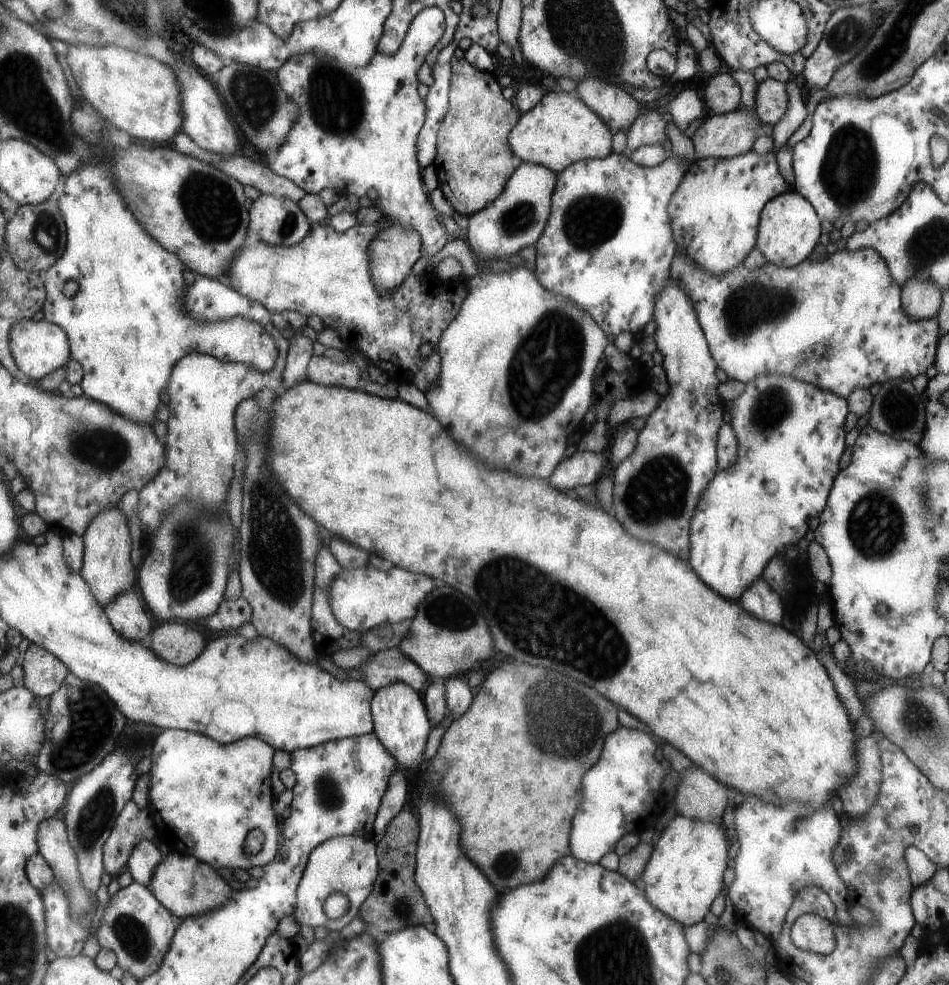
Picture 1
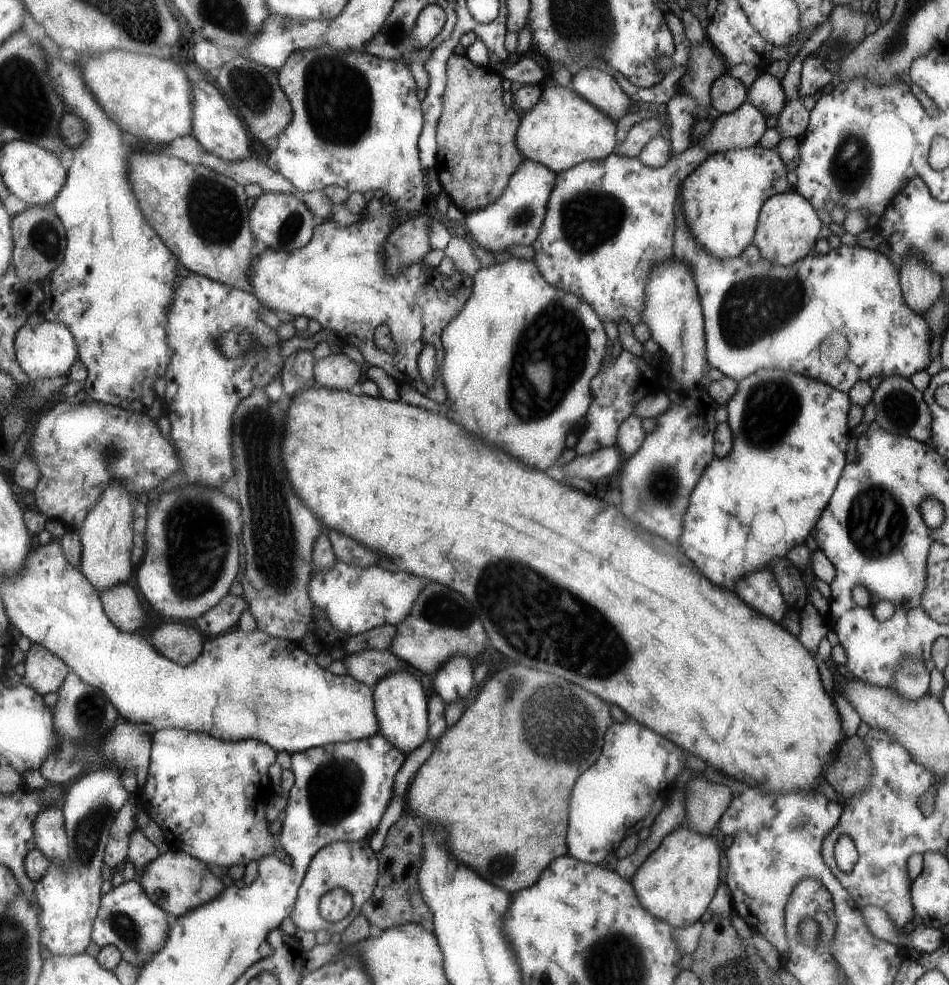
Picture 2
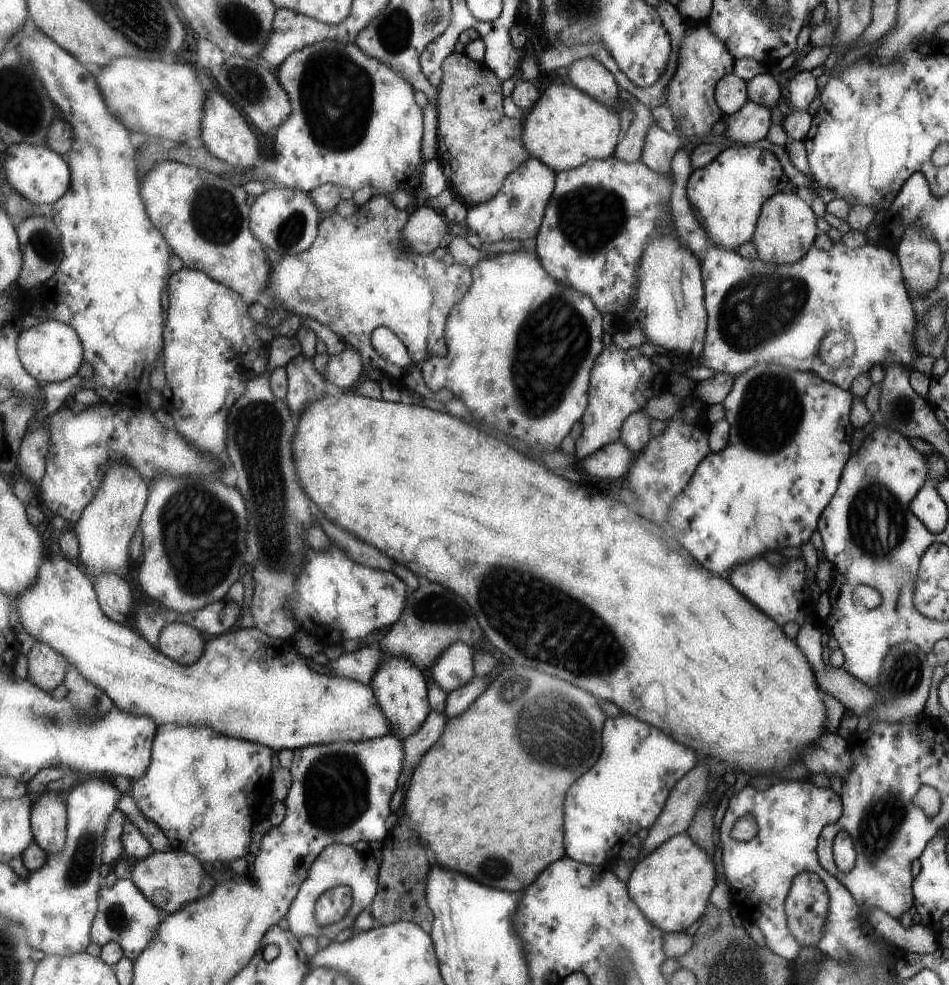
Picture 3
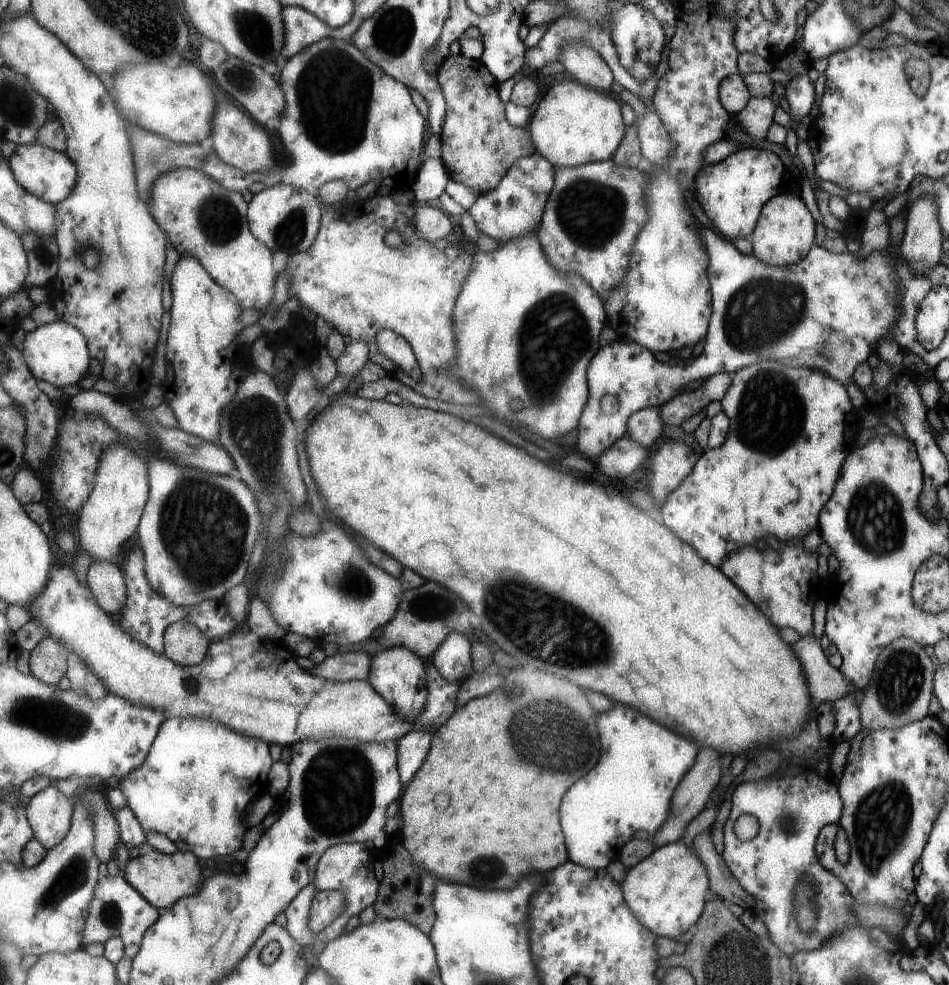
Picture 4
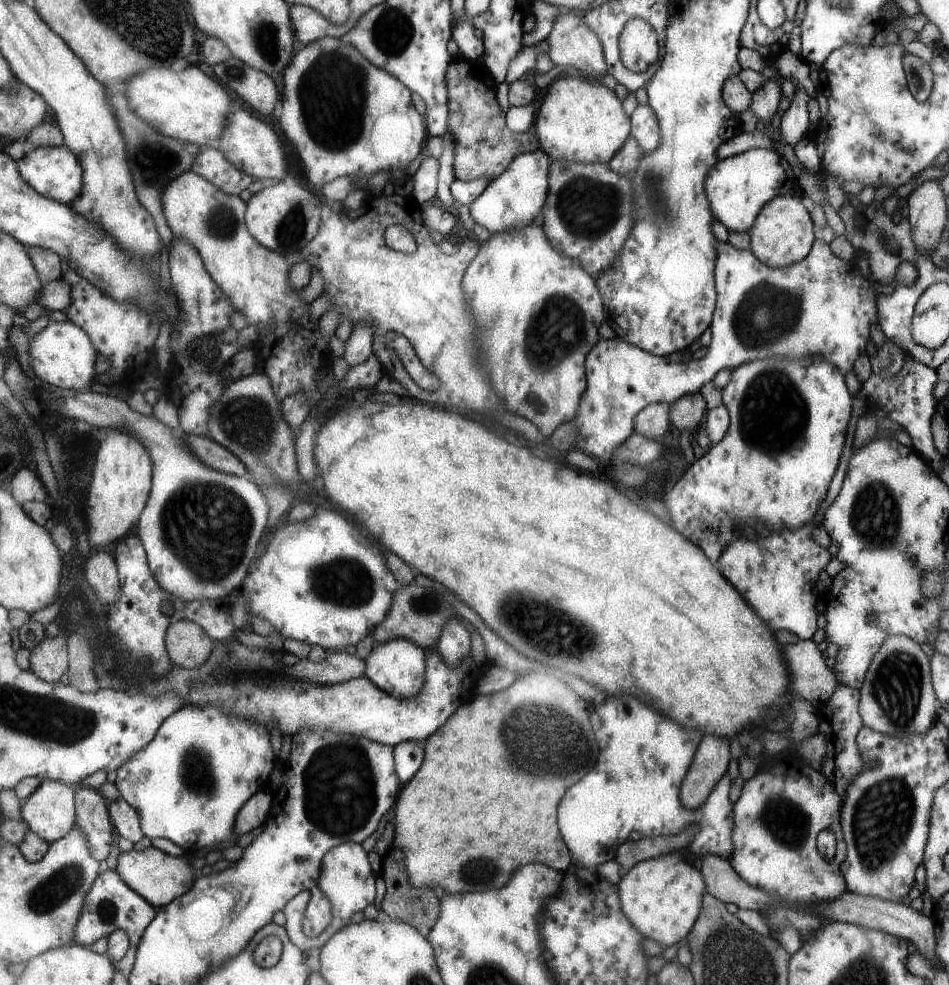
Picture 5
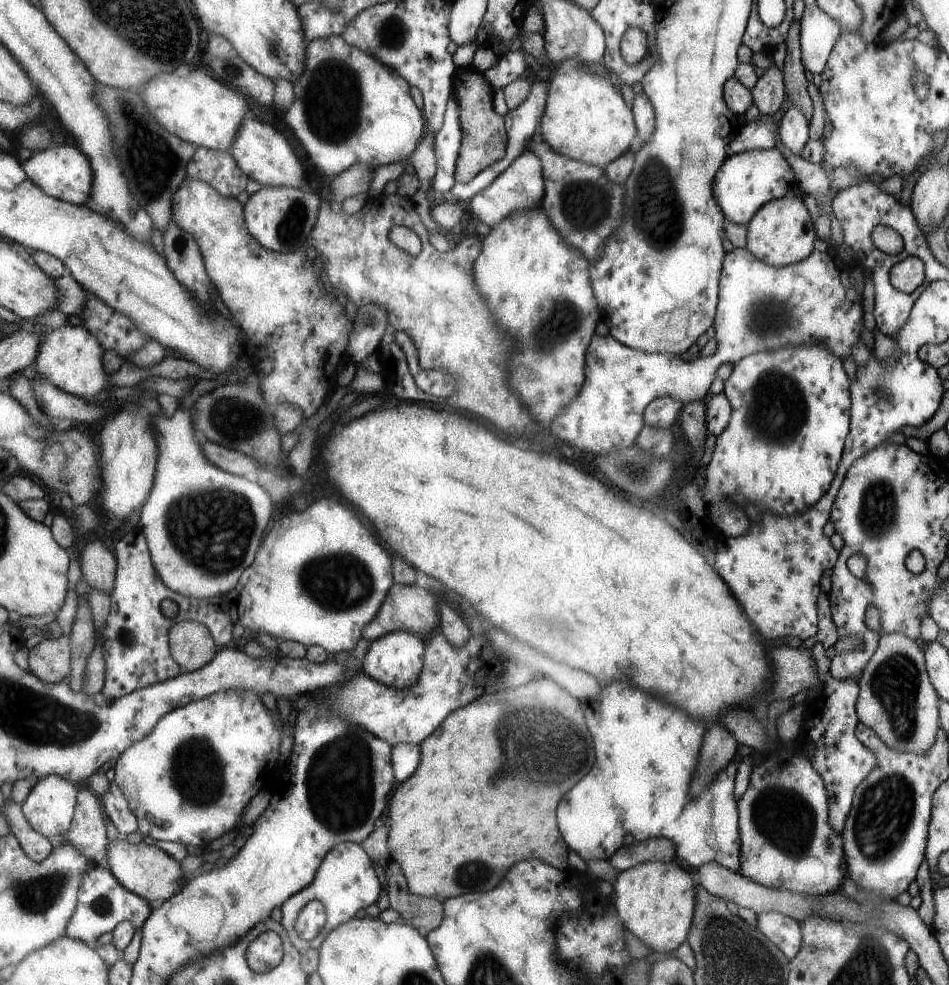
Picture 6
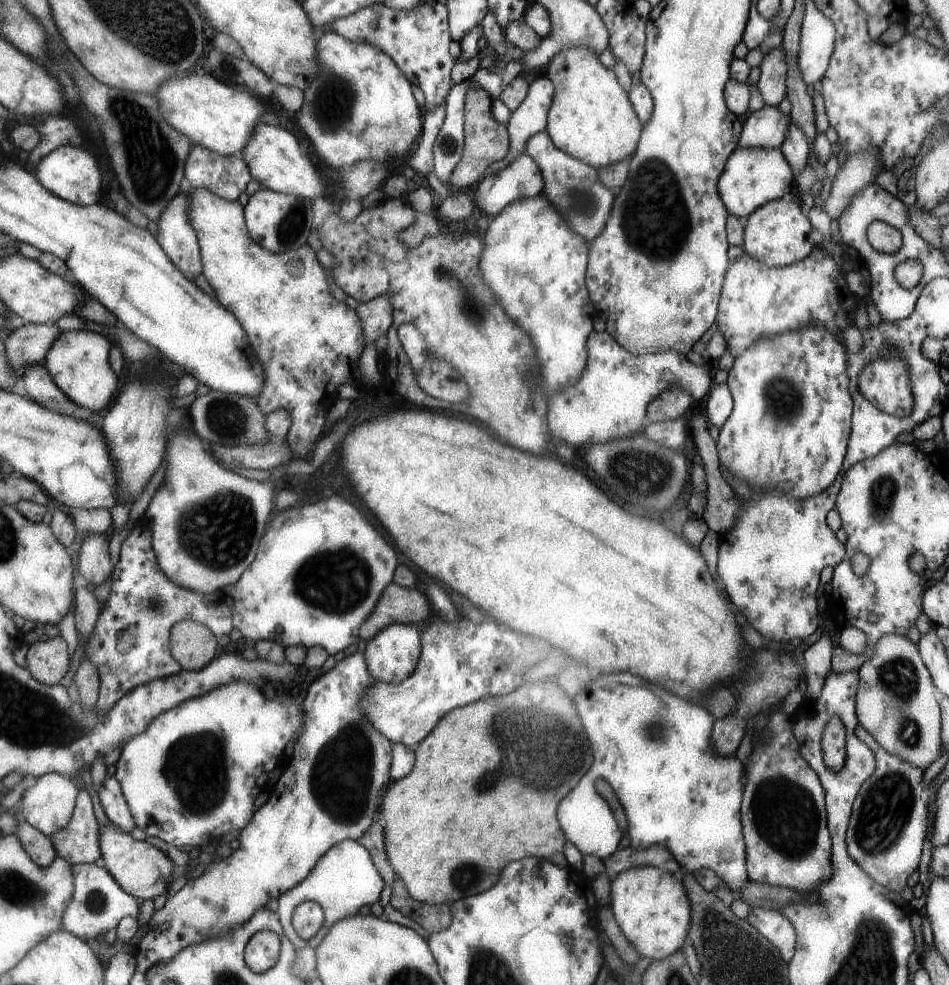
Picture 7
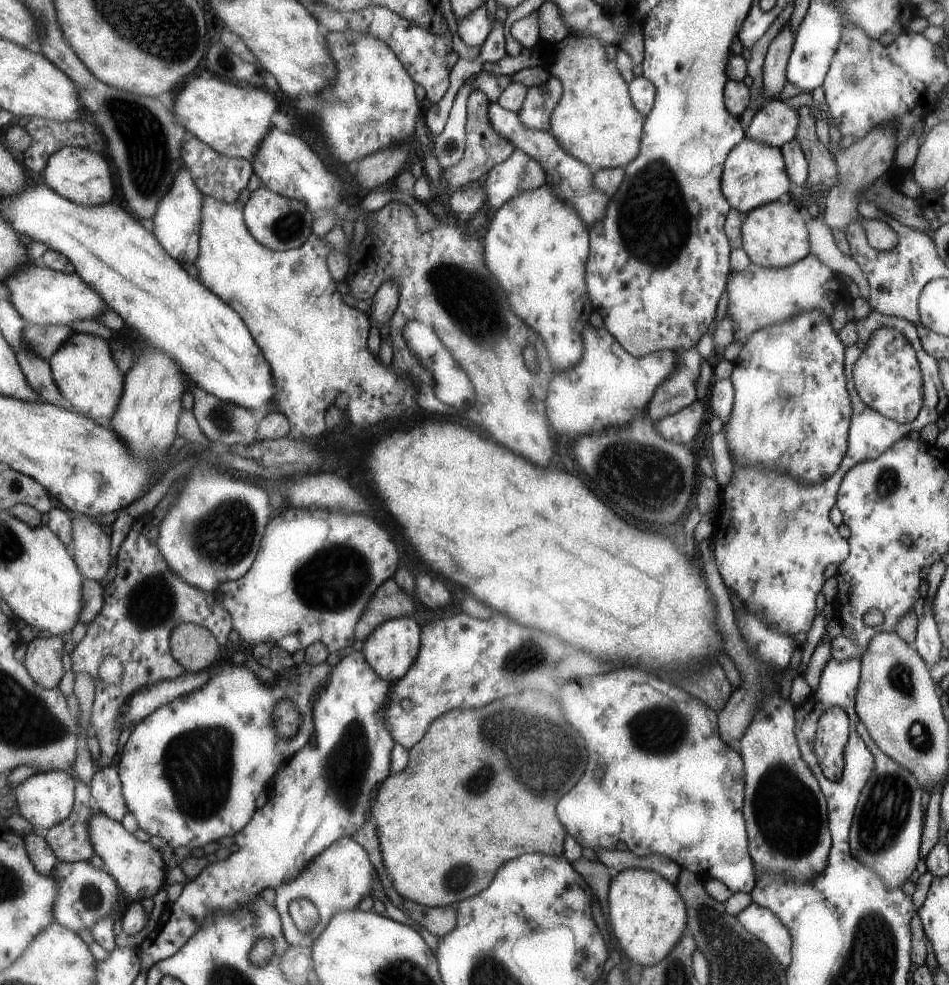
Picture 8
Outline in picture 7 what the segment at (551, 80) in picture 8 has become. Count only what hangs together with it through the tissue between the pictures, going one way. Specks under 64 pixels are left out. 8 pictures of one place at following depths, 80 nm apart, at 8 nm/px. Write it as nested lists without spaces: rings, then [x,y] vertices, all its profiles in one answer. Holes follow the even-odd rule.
[[[544,74],[535,77],[528,84],[525,98],[510,113],[505,124],[509,137],[507,152],[501,160],[487,165],[481,173],[481,178],[499,172],[499,169],[509,164],[515,157],[523,156],[528,138],[536,132],[543,131],[547,124],[548,108],[552,104],[553,93],[555,87]]]

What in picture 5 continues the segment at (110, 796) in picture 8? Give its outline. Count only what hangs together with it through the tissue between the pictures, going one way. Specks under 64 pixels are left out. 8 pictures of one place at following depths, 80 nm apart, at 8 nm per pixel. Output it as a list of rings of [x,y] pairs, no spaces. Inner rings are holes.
[[[120,794],[120,797],[110,804],[110,815],[116,826],[116,834],[132,841],[143,840],[146,834],[141,826],[140,816],[137,810],[127,802],[127,799]]]

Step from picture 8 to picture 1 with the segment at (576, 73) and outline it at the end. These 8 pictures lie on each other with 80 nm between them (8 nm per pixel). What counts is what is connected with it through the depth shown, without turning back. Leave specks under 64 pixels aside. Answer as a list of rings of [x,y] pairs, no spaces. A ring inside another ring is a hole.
[[[545,90],[533,108],[521,113],[520,120],[508,134],[508,145],[521,161],[558,173],[575,161],[607,157],[612,152],[612,133],[600,115],[595,114],[578,96]]]

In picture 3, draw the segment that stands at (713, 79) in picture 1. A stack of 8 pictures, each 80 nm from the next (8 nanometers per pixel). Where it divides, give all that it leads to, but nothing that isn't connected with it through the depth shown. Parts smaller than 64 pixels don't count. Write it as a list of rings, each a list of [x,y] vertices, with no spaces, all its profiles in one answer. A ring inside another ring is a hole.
[[[732,72],[724,74],[716,82],[716,103],[723,117],[732,115],[739,110],[747,100],[747,82],[737,78]]]

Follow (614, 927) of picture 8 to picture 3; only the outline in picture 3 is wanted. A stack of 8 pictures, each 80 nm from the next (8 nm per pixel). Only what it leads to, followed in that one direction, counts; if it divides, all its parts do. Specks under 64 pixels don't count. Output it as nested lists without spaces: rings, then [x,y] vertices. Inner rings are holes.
[[[683,831],[639,859],[625,884],[630,899],[653,926],[665,933],[683,932],[699,920],[705,910],[715,884],[715,866],[705,850]]]

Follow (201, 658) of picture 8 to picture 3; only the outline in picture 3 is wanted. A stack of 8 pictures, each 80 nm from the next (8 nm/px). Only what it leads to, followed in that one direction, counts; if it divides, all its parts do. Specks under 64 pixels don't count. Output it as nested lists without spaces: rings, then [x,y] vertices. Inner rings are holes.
[[[175,621],[161,631],[157,647],[183,666],[195,664],[206,649],[207,637],[196,626]]]

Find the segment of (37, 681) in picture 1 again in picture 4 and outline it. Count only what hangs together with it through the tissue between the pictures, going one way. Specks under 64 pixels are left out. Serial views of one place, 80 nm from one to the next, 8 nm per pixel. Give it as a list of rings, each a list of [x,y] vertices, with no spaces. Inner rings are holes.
[[[45,637],[30,653],[32,675],[41,682],[59,684],[68,673],[70,650],[55,637]]]

